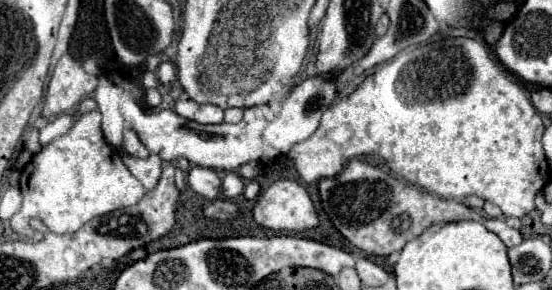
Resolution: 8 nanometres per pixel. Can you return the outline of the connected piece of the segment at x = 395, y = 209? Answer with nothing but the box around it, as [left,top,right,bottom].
[319,160,521,256]

